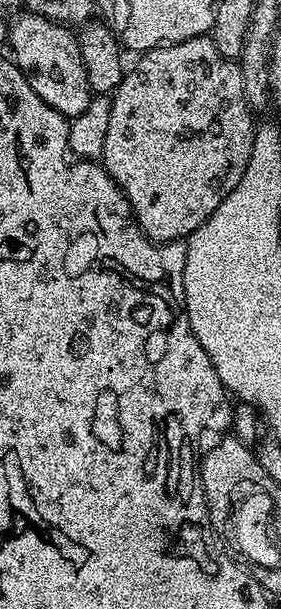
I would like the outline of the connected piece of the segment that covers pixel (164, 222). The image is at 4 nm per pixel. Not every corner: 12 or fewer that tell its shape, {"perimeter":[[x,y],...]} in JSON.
{"perimeter":[[209,36],[145,51],[100,159],[151,242],[236,188],[256,121]]}

